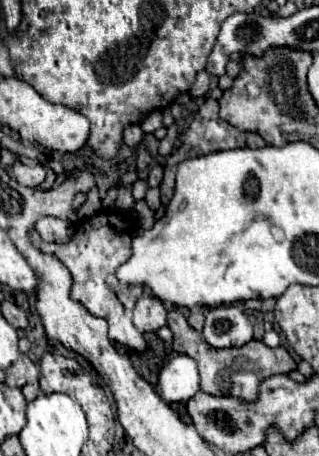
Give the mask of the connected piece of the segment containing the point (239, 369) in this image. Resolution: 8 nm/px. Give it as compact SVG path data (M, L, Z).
M168 306L168 328L174 334L174 350L180 354L190 354L200 368L200 388L206 394L212 396L234 396L244 402L256 402L258 398L258 386L264 382L264 378L270 378L274 374L288 374L298 368L296 360L290 356L290 352L282 346L278 348L268 348L260 340L250 340L248 344L240 348L226 348L226 350L216 350L206 344L200 332L188 326L186 316L176 308Z

